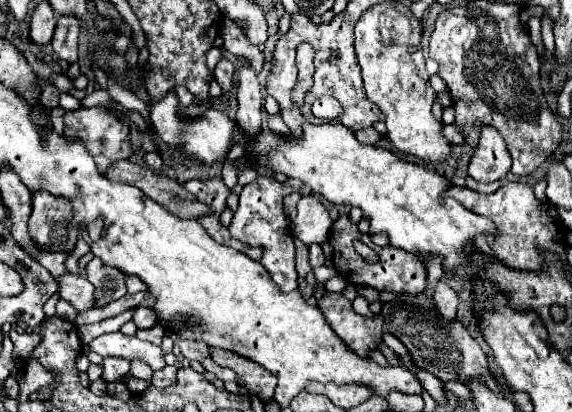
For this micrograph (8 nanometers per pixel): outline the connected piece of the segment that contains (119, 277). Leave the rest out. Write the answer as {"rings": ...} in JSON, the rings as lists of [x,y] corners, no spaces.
{"rings":[[[93,258],[85,270],[87,270],[87,280],[91,280],[91,284],[95,286],[97,308],[127,294],[127,286],[125,286],[127,274],[123,274],[119,268],[111,268],[103,264],[99,258]]]}

